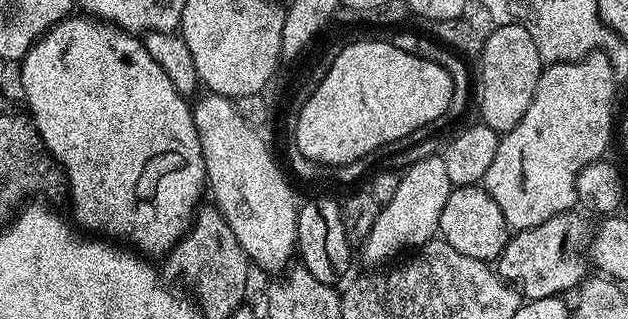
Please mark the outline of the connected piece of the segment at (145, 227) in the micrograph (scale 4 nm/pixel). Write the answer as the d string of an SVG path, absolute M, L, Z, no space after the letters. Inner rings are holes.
M70 17L61 23L56 23L42 39L34 43L33 48L20 60L21 67L21 91L25 94L25 103L28 114L31 116L33 124L41 134L45 147L53 158L61 165L61 170L65 173L65 181L69 185L68 202L73 202L73 215L71 219L82 232L96 233L109 241L116 241L121 245L128 245L136 249L142 256L164 257L169 251L189 232L193 225L193 216L197 214L201 199L201 186L206 186L205 162L201 152L201 138L195 129L193 120L193 108L190 100L181 95L175 85L171 85L171 80L167 78L167 73L147 53L144 42L136 34L123 31L120 27L113 26L112 23L104 22L94 17Z

